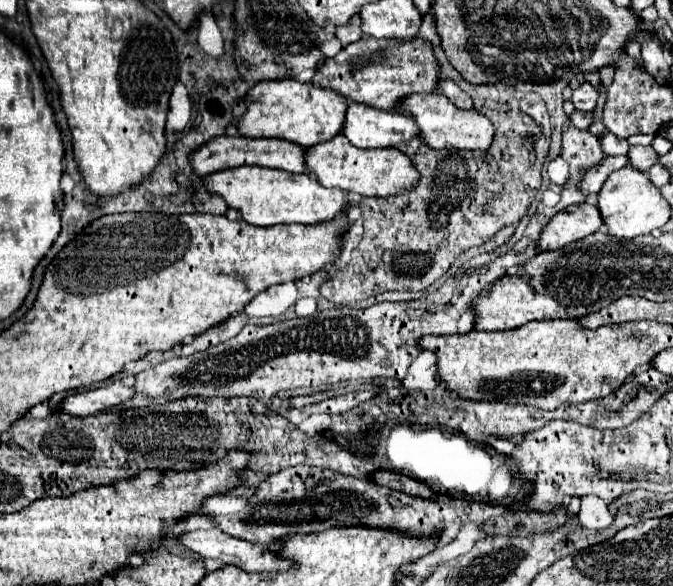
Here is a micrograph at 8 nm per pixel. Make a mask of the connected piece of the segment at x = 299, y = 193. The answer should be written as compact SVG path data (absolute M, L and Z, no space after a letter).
M244 165L236 169L210 173L204 177L204 187L208 193L222 197L230 209L236 209L246 223L256 227L270 227L278 223L314 225L334 219L348 205L346 191L326 189L306 173L296 175L256 165Z

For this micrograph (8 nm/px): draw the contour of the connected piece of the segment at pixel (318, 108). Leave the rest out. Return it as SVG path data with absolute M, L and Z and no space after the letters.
M296 79L262 81L248 91L242 103L246 111L238 117L238 135L250 139L284 139L300 147L312 147L338 135L346 115L346 99L342 95L310 83L298 83Z

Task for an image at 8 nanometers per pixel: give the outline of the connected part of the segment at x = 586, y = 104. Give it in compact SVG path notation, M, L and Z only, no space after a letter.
M582 83L578 89L574 89L570 101L574 103L576 111L592 111L596 99L598 99L598 91L590 83Z

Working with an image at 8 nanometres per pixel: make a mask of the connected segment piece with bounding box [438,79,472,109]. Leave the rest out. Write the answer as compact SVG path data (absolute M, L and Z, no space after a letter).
M440 79L438 89L442 95L446 95L458 109L472 109L472 99L450 79Z

